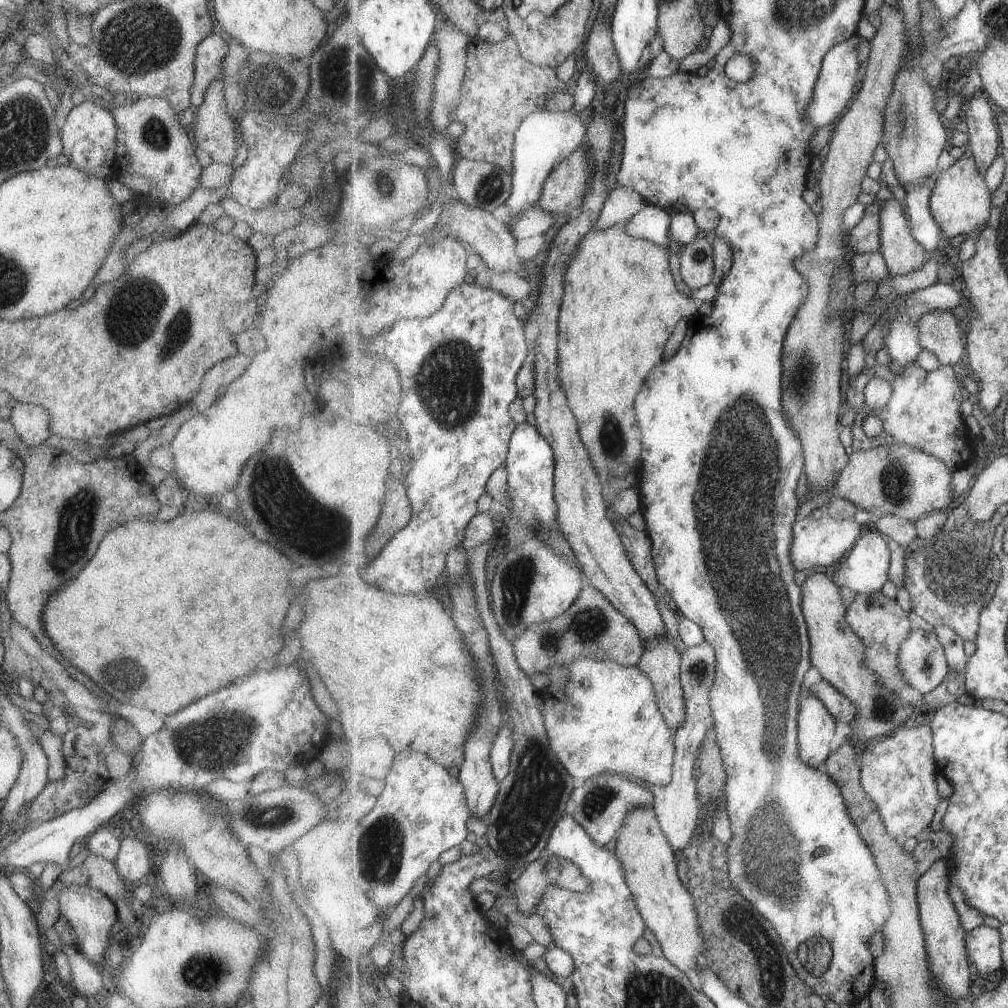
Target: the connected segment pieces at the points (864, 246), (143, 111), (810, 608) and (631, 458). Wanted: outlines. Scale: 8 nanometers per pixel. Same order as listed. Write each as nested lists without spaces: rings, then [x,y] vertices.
[[[884,201],[865,202],[863,218],[855,225],[847,236],[852,252],[874,253],[880,250],[881,215]]]
[[[164,98],[118,99],[109,105],[109,112],[117,127],[110,178],[117,179],[121,173],[130,172],[148,178],[156,186],[155,199],[148,201],[135,195],[130,204],[141,204],[144,208],[149,202],[175,206],[200,186],[202,167],[195,157],[196,146],[192,142],[190,129],[181,127],[177,112]]]
[[[813,572],[803,583],[803,590],[805,590],[805,601],[802,605],[804,606],[804,615],[806,616],[809,627],[813,667],[817,668],[819,677],[827,679],[837,690],[847,695],[849,700],[858,708],[856,719],[852,722],[849,739],[859,739],[867,743],[879,738],[885,738],[887,735],[903,727],[903,724],[907,722],[907,718],[909,718],[913,712],[922,714],[923,710],[919,711],[913,704],[901,703],[898,700],[898,692],[887,689],[883,683],[879,682],[877,675],[866,667],[866,646],[849,624],[848,618],[846,617],[848,607],[845,606],[845,602],[843,602],[841,590],[834,581],[833,574]]]
[[[621,223],[608,229],[591,229],[580,242],[578,253],[568,266],[568,272],[564,278],[565,292],[558,322],[560,326],[560,332],[558,334],[560,385],[564,388],[568,396],[569,404],[576,414],[583,442],[588,448],[589,454],[592,456],[592,461],[596,466],[597,472],[601,473],[604,481],[610,480],[611,477],[622,477],[633,470],[640,469],[643,436],[640,422],[636,415],[636,398],[640,394],[640,390],[644,388],[645,378],[651,375],[651,370],[663,362],[665,346],[667,346],[671,334],[675,332],[677,324],[685,317],[691,318],[695,316],[697,312],[697,304],[695,304],[694,298],[689,298],[689,296],[677,290],[675,278],[673,278],[673,272],[671,272],[671,266],[669,266],[669,258],[671,258],[672,254],[667,252],[664,246],[656,242],[631,236],[627,232],[626,226],[626,223]]]

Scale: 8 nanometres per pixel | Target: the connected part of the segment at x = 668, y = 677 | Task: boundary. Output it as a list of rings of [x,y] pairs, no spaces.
[[[668,634],[667,637],[651,639],[647,646],[644,644],[644,648],[645,652],[637,665],[652,679],[656,688],[658,705],[664,714],[665,720],[672,730],[677,732],[686,719],[686,700],[681,680],[682,654],[679,653],[677,646],[673,644]]]

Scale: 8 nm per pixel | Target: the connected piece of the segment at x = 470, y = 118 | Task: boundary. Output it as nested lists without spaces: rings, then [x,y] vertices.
[[[512,34],[497,44],[479,38],[472,40],[468,46],[460,101],[451,112],[452,120],[464,125],[464,133],[458,138],[457,157],[485,161],[513,174],[514,146],[520,124],[530,114],[545,111],[555,93],[569,91],[569,86],[559,80],[555,69],[529,62],[521,54]]]

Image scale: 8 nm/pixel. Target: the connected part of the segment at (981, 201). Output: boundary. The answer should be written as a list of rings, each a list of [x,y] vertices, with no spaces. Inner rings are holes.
[[[962,156],[947,170],[938,174],[936,187],[930,198],[933,216],[942,228],[945,239],[953,236],[980,237],[992,216],[993,192],[987,186],[984,174],[980,171],[976,159]]]

